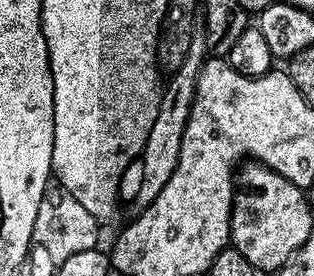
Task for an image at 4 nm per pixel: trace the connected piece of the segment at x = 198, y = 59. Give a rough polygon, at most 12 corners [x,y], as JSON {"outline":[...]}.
{"outline":[[195,34],[169,73],[144,150],[124,170],[121,199],[135,209],[164,190],[206,63]]}

